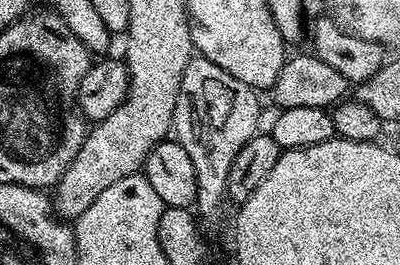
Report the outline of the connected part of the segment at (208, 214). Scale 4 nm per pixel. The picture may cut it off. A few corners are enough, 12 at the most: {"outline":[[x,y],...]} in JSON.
{"outline":[[216,62],[184,66],[173,139],[196,212],[227,203],[232,158],[259,131],[259,93]]}

